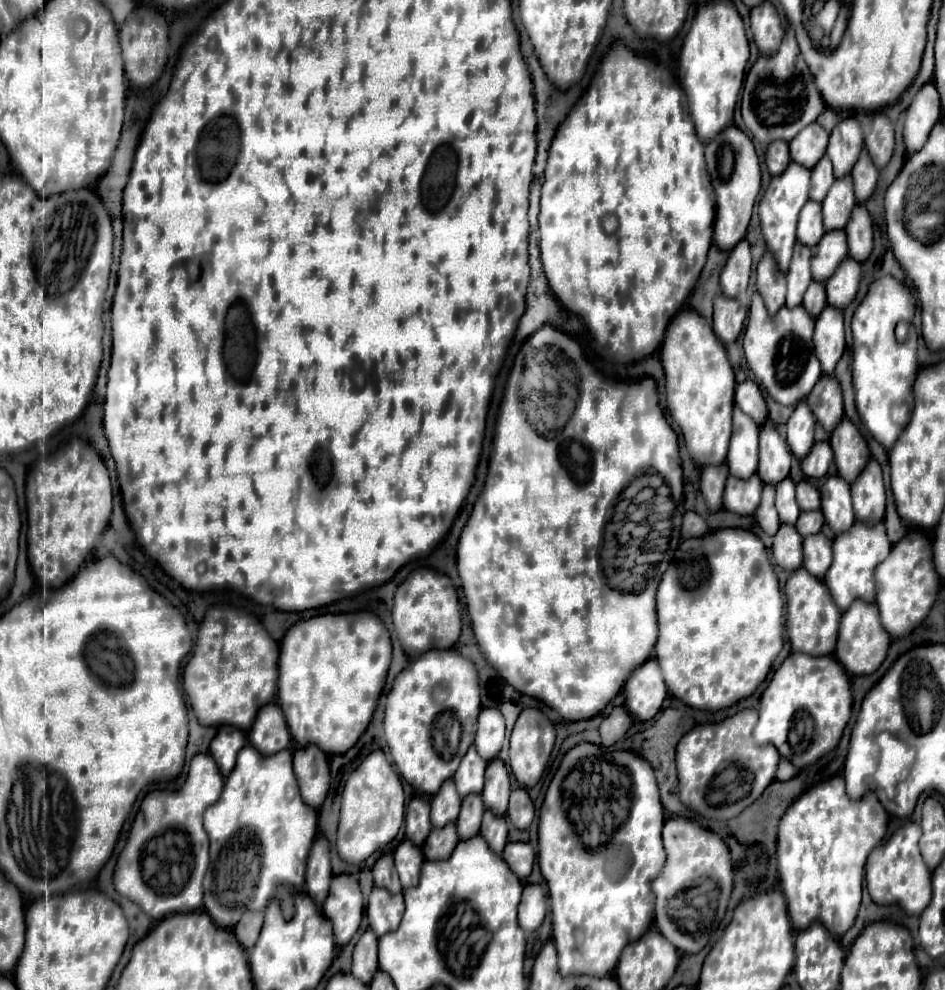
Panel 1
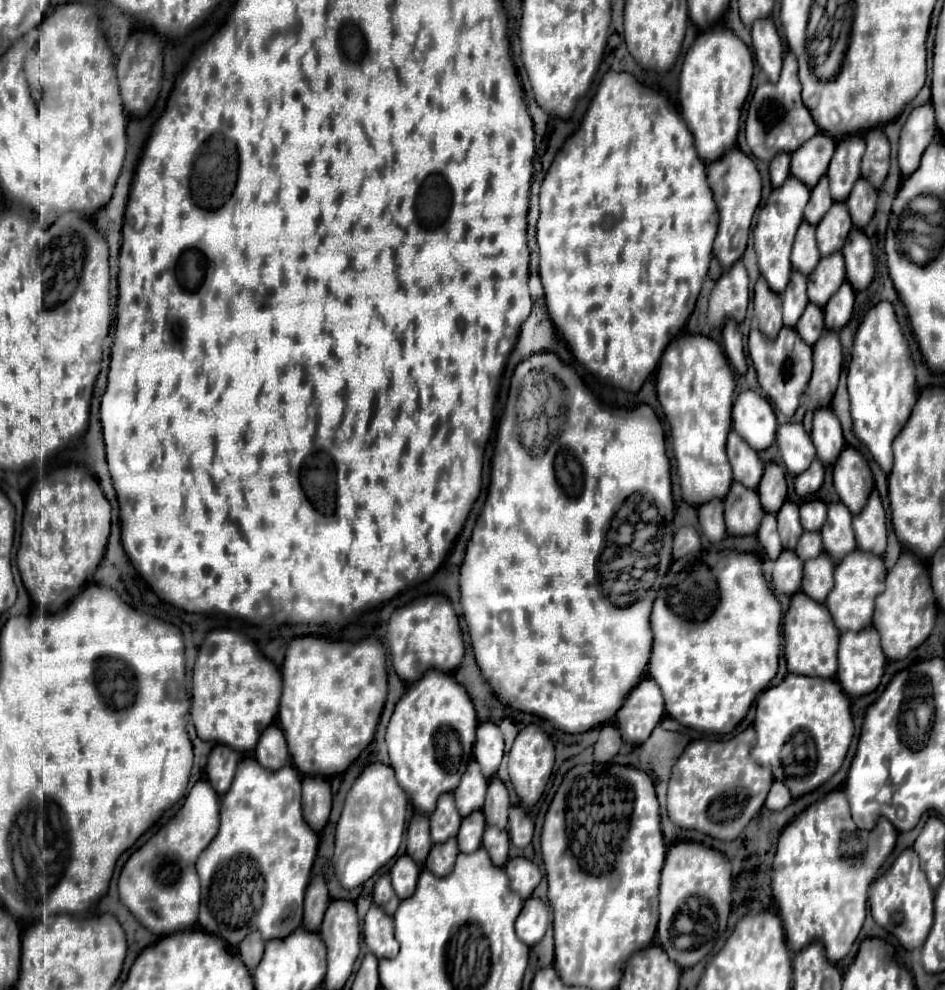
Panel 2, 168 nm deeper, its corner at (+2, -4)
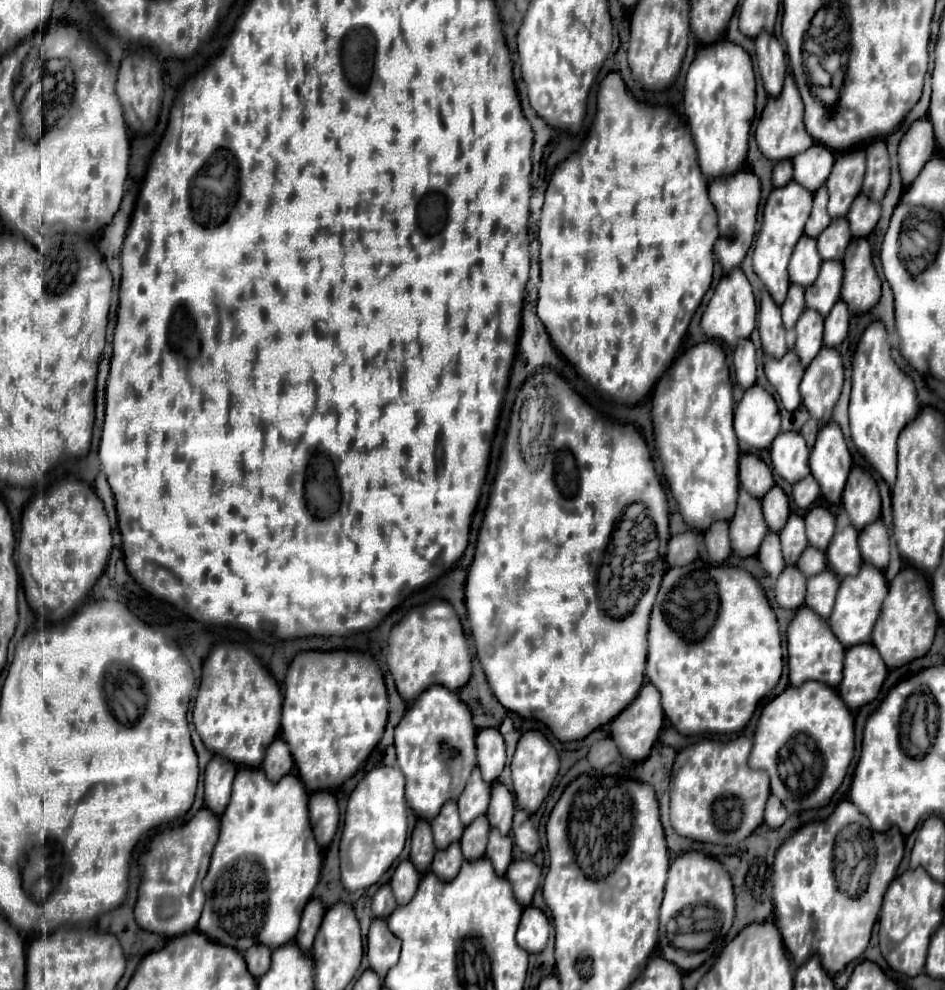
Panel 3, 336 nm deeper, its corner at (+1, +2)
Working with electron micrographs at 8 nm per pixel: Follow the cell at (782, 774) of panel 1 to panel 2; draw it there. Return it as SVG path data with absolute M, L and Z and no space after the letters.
M775 781L769 795L767 795L767 801L765 801L765 807L769 811L783 811L787 805L791 803L791 797L789 797L789 789L785 789L785 785L781 785L781 781Z

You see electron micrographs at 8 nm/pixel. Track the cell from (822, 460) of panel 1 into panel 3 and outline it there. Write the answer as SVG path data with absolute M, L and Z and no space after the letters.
M808 475L806 479L800 479L800 481L794 483L794 487L792 487L794 503L796 503L798 507L802 507L802 509L808 509L808 507L816 501L818 493L820 493L818 481L816 481L812 475Z

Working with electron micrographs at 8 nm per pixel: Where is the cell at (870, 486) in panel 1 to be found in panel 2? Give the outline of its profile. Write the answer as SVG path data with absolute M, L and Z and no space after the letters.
M873 491L865 509L853 517L853 531L857 539L857 547L861 551L883 555L887 547L887 527L885 527L885 511L879 499L879 493Z

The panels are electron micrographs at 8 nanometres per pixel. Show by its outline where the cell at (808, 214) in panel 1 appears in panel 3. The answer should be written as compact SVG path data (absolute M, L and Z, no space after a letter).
M802 235L802 239L794 247L794 253L792 253L792 259L788 265L790 281L798 283L802 287L812 285L818 277L820 265L822 265L822 257L818 255L816 239Z

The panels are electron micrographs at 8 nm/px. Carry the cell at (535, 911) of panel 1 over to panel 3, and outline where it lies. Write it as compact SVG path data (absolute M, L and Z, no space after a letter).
M534 905L526 907L516 933L518 945L528 953L540 953L546 947L548 933L550 933L550 925L546 915Z

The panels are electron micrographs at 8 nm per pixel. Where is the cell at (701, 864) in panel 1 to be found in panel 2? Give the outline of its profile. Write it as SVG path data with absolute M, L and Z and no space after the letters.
M675 843L667 851L665 869L661 873L657 943L665 949L669 959L675 961L681 969L697 965L711 951L711 945L703 945L701 949L693 949L693 951L679 951L679 949L675 949L675 945L671 941L673 917L675 917L677 909L681 907L681 903L685 899L689 899L689 897L703 897L703 899L707 899L713 909L719 909L719 917L717 919L727 919L729 913L731 913L731 863L729 863L729 859L723 853L719 853L715 849L709 849L709 847L701 845L701 843Z

